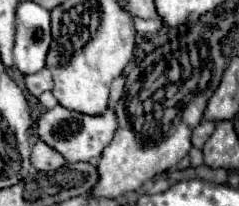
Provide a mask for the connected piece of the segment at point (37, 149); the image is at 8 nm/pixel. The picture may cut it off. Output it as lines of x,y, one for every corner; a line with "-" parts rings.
37,141
31,151
31,163
39,171
55,171
65,163
65,159
53,147
47,147
47,143

